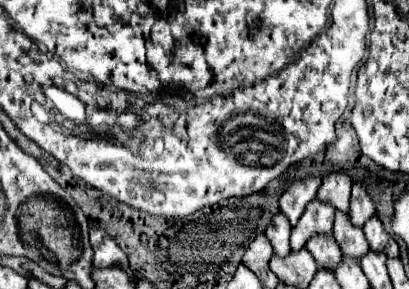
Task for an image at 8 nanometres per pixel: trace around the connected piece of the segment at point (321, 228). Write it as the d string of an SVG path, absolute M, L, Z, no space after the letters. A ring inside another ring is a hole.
M312 200L312 204L308 204L306 212L300 216L298 224L292 228L290 238L292 250L302 250L312 236L334 234L332 224L334 224L334 210L330 208L330 204L326 206L320 200Z

